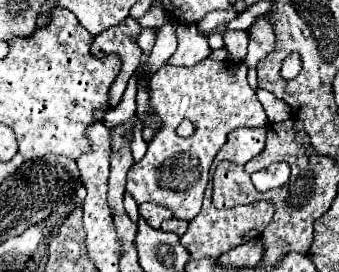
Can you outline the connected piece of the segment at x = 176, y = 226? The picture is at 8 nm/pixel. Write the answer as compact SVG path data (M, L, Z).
M170 218L170 220L164 220L162 230L166 230L166 232L174 232L174 234L178 234L178 236L184 236L184 232L188 230L188 222L178 220L178 218Z

